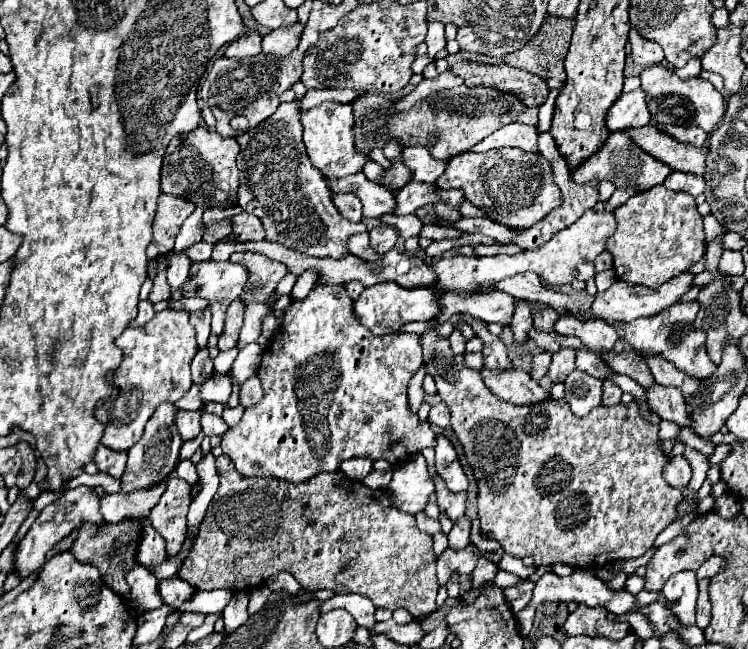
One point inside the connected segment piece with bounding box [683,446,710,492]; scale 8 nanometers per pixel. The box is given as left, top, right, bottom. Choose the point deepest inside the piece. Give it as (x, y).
(699, 464)

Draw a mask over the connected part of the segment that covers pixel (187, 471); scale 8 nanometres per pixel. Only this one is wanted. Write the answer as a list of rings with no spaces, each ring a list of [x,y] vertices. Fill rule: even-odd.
[[[186,459],[186,461],[180,461],[180,463],[178,463],[178,467],[176,467],[176,477],[180,477],[180,479],[188,481],[188,485],[190,485],[190,487],[194,487],[194,485],[196,485],[196,479],[198,479],[194,463],[192,463],[192,461],[188,461],[188,459]]]

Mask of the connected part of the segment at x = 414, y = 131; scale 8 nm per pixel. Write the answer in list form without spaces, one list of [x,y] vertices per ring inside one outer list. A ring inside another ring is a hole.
[[[406,85],[398,93],[368,93],[352,101],[356,147],[360,147],[360,151],[364,151],[368,159],[372,147],[384,149],[384,143],[388,143],[388,139],[400,139],[400,143],[404,143],[402,149],[410,145],[430,147],[430,155],[434,159],[448,159],[468,151],[472,145],[480,143],[484,137],[488,137],[490,133],[494,133],[496,129],[508,123],[528,123],[528,125],[538,123],[538,109],[524,107],[518,99],[514,99],[514,95],[490,87],[470,89],[466,85],[438,91],[414,103],[408,111],[396,113],[394,103],[406,97],[412,89],[414,85]],[[430,137],[436,137],[436,141],[430,143]]]

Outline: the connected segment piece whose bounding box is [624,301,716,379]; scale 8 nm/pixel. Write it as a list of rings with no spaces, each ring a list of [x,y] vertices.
[[[696,301],[676,303],[652,317],[640,317],[636,321],[626,323],[624,337],[642,355],[662,355],[664,359],[674,363],[680,371],[684,371],[696,379],[706,379],[716,371],[716,365],[706,355],[706,347],[704,347],[706,333],[692,329],[692,321],[696,319],[698,309],[700,309],[700,305]]]

